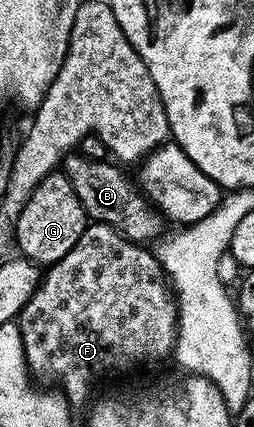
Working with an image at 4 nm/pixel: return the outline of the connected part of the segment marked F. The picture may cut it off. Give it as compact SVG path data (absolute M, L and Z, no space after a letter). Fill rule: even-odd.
M87 224L84 235L76 239L76 247L45 270L32 299L16 318L31 378L43 381L46 387L57 386L71 406L85 406L91 400L90 388L97 377L145 361L162 361L173 354L178 338L178 303L157 256L146 249L145 244L120 236L112 227Z

